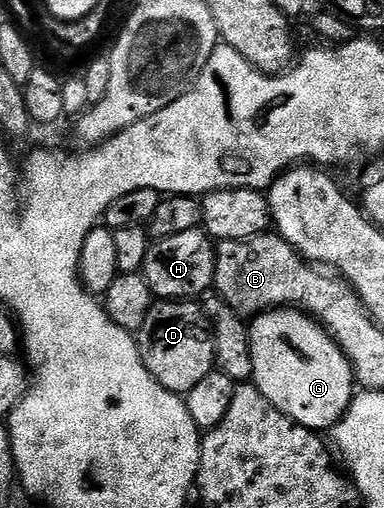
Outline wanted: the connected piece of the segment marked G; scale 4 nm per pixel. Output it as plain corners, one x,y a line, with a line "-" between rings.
288,308
268,310
267,313
258,314
252,319
249,339
253,365
252,385
257,386
259,392
263,392
263,396
267,396
267,400
271,400
275,408
279,408
279,412
283,412
299,425
318,432
332,431
349,411
349,405
353,403
355,379
353,365
349,363
348,356
341,350
340,344
327,333
324,326
317,319
310,318
299,310

